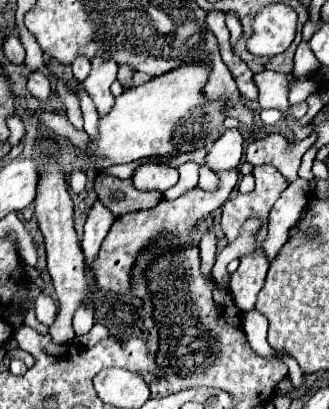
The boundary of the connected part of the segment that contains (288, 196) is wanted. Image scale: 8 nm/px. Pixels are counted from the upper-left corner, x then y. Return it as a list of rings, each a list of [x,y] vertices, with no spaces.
[[[296,179],[288,185],[288,189],[280,195],[280,199],[274,203],[270,211],[270,237],[264,243],[264,249],[268,251],[268,259],[272,261],[278,247],[286,243],[286,233],[288,229],[298,221],[302,207],[308,205],[308,181],[306,179]]]

